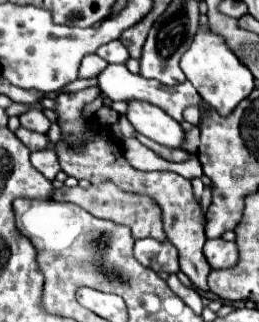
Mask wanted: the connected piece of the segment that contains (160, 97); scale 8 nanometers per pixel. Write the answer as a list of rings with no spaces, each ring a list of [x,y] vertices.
[[[107,65],[103,73],[99,73],[99,89],[107,93],[107,97],[111,101],[127,101],[127,99],[145,99],[145,101],[151,101],[155,105],[159,105],[167,115],[171,115],[175,121],[183,121],[181,117],[181,111],[187,107],[187,105],[199,105],[201,97],[199,93],[195,91],[195,87],[191,83],[179,83],[179,85],[173,85],[173,87],[167,87],[155,79],[145,79],[141,75],[133,75],[125,65]]]

